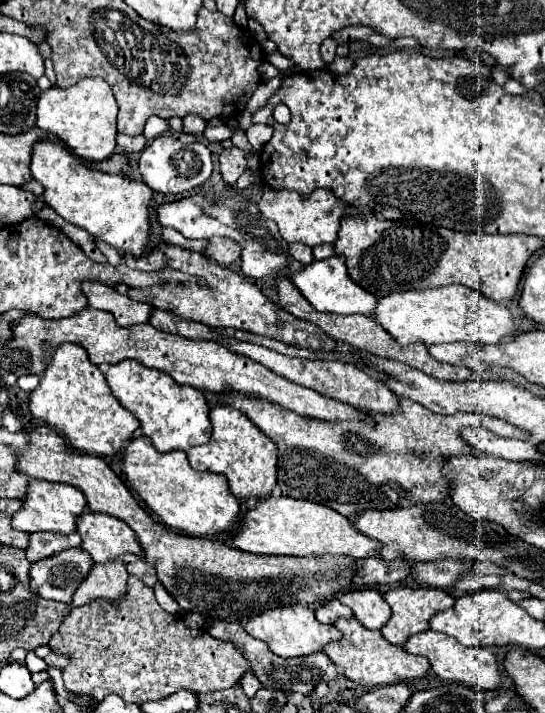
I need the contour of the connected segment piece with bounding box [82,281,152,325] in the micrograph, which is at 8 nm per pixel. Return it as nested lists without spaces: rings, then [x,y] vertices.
[[[84,281],[82,283],[82,293],[88,299],[88,307],[112,313],[118,325],[148,323],[148,317],[152,313],[152,305],[132,301],[130,297],[116,293],[114,287],[108,287],[104,283]]]

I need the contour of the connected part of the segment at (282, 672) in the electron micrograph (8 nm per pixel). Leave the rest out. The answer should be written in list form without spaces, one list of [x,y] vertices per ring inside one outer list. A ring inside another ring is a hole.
[[[215,620],[212,623],[207,622],[206,631],[210,631],[216,639],[224,639],[224,641],[232,641],[238,649],[242,649],[246,653],[246,657],[250,659],[250,665],[252,665],[252,671],[248,671],[242,679],[240,679],[240,687],[244,689],[244,693],[248,697],[254,697],[256,691],[264,685],[264,687],[272,687],[272,689],[280,689],[284,691],[298,691],[302,695],[308,695],[310,691],[314,691],[314,687],[320,683],[320,681],[332,681],[336,679],[336,665],[332,665],[332,661],[328,661],[328,657],[324,657],[324,653],[312,653],[312,655],[304,655],[304,657],[292,657],[292,659],[284,659],[274,655],[268,645],[260,639],[254,639],[250,637],[240,623],[228,623],[224,620]],[[262,683],[262,685],[260,685]]]

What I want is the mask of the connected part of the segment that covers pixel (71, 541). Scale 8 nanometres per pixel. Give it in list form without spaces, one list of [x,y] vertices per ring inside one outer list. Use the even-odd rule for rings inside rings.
[[[36,531],[36,533],[30,533],[30,543],[26,547],[26,557],[30,563],[36,563],[44,557],[50,557],[50,555],[56,555],[68,547],[80,547],[80,535],[74,531],[74,533],[54,533],[54,531],[48,531],[48,533],[42,533],[42,531]]]

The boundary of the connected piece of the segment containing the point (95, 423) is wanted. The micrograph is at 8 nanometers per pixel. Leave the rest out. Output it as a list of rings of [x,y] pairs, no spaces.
[[[64,343],[54,351],[38,387],[30,393],[30,411],[36,419],[54,427],[74,449],[90,455],[118,453],[122,443],[130,441],[138,429],[136,417],[112,397],[100,369],[88,361],[80,345],[72,343]]]

